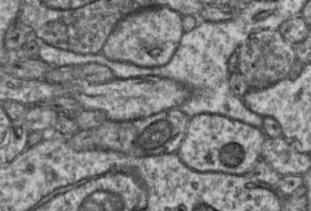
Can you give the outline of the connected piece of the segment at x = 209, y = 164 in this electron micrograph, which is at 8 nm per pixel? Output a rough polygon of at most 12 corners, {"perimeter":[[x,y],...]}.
{"perimeter":[[191,117],[177,151],[198,172],[243,175],[261,160],[262,129]]}

